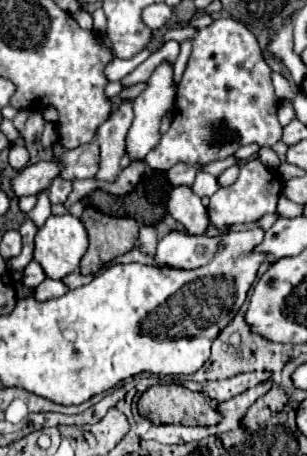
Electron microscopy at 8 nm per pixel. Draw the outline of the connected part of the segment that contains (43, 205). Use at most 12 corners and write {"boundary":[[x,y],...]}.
{"boundary":[[40,194],[28,218],[42,228],[50,218],[48,194]]}

